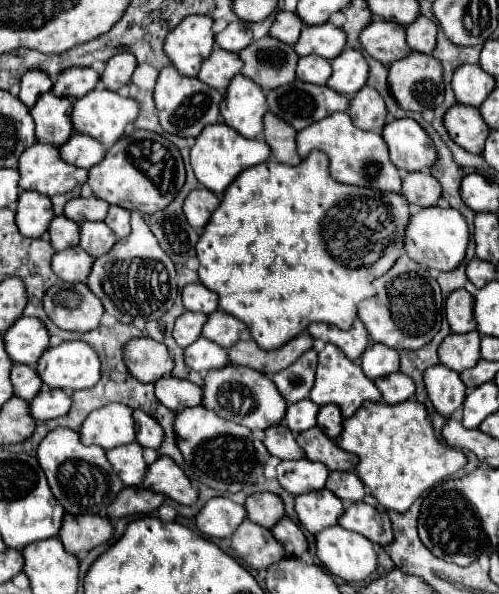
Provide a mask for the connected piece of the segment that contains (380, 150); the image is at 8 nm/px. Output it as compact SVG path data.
M333 113L297 133L297 149L301 157L307 157L313 149L329 155L331 177L345 185L373 187L379 191L401 191L401 177L397 167L389 159L387 145L379 133L361 131L351 123L349 113Z

